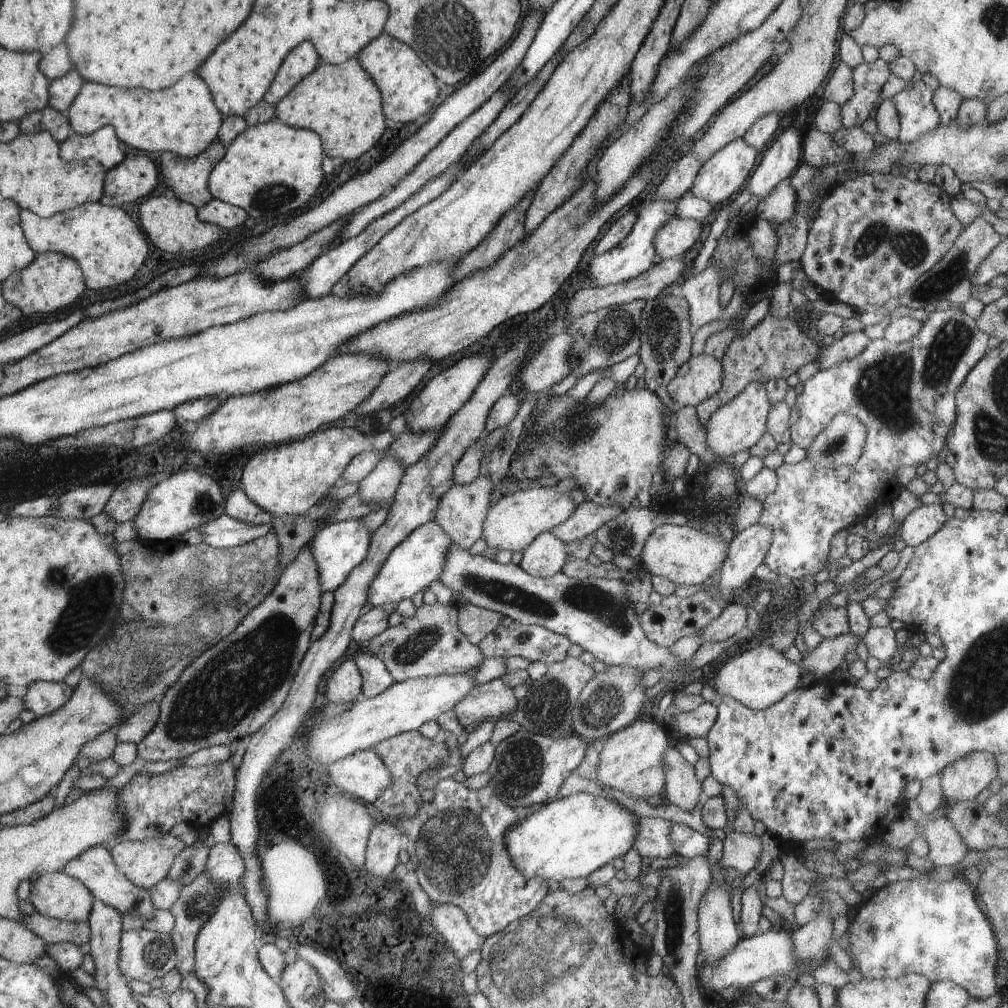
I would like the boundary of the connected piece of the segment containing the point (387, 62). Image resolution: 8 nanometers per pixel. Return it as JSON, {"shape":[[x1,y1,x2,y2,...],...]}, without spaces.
{"shape":[[385,31,362,49,357,58,360,58,362,68,374,79,376,86,380,87,382,110,391,124,392,122,412,122,414,118,434,110,434,104,438,98,435,73,428,70,423,59,407,43,403,43]]}

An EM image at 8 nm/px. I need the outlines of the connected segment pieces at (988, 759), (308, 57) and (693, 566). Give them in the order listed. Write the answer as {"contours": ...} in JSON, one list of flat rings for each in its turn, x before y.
{"contours":[[[984,751,966,754,940,774,945,803,975,799,997,777,995,755]],[[302,41,284,57,272,84,263,99,275,105,287,92,292,90,307,74,310,74,320,62,314,43]],[[691,523,686,525,663,524,652,531,646,539,641,556,644,570,652,576,667,578,676,584,701,584,710,582,710,578,727,559,729,548,722,536,710,536]]]}

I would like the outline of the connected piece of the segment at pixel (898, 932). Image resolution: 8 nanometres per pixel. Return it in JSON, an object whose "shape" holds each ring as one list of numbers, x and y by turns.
{"shape":[[960,871,951,882,937,883,933,880,930,881,929,878,916,878,906,882,887,882,881,889,875,890,867,901,862,900,862,902,855,907,855,915,851,921,851,926,849,924,847,929,848,936,850,936,848,942,851,944,851,950,847,952,851,952,851,962,858,967,864,979,897,979,907,974,917,974,926,977,931,983,950,981,960,985,966,989,966,992,972,999,990,998,993,994,996,994,998,988,996,988,996,970,994,966,996,966,996,960,998,960,998,943,986,915,979,907,974,887,961,875]]}

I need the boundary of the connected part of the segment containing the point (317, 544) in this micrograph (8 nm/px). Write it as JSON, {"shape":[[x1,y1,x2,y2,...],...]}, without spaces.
{"shape":[[348,519,328,525,318,531,309,544,312,558,318,567,323,593,333,592,350,576,356,565,362,564,370,552,372,533,360,525,361,519]]}

